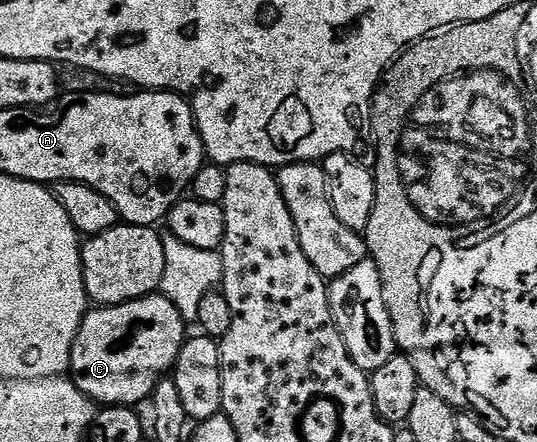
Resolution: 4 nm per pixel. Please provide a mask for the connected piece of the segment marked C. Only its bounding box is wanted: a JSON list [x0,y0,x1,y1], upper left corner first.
[71,293,188,408]

